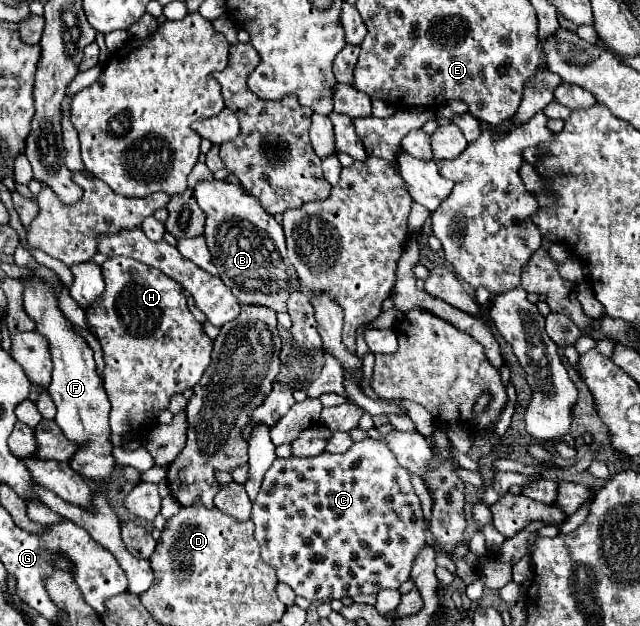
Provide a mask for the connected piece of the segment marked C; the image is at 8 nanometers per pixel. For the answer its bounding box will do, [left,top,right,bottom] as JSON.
[252,437,426,603]

